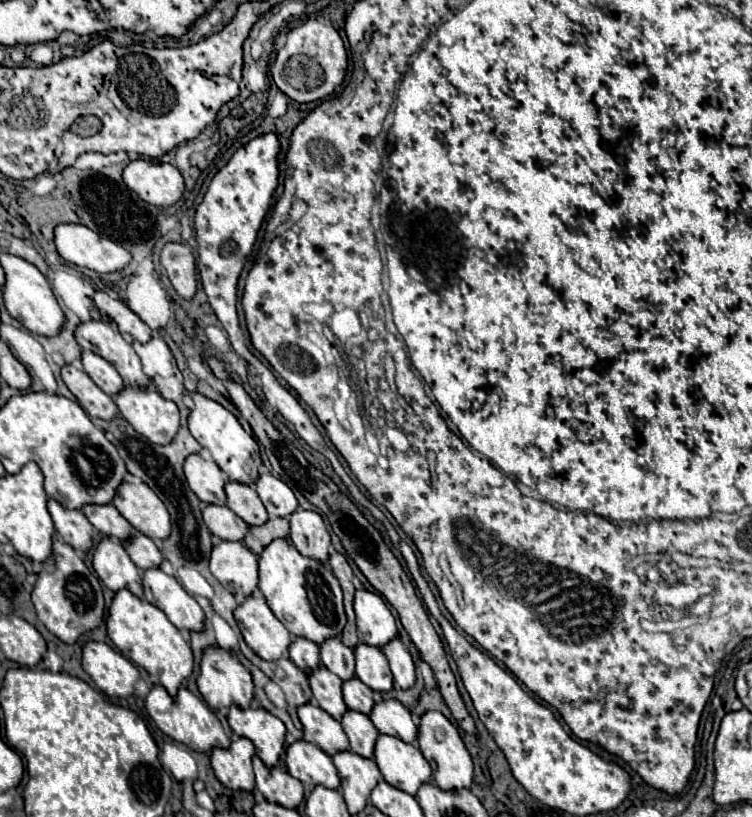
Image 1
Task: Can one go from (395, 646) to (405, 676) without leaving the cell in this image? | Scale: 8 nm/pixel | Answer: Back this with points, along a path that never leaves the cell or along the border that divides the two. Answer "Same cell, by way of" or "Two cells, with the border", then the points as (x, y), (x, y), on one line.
Same cell, by way of (408, 672)

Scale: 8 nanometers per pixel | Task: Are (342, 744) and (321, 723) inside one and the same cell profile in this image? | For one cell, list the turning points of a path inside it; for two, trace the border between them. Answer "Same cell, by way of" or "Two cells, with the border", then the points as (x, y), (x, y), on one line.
Same cell, by way of (331, 732)

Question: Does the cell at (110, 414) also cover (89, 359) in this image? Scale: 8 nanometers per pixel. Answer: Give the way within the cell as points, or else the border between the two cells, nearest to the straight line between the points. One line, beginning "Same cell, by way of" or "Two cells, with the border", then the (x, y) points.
Two cells, with the border (79, 366), (92, 378), (94, 384), (100, 390), (103, 390), (108, 396), (115, 398)

